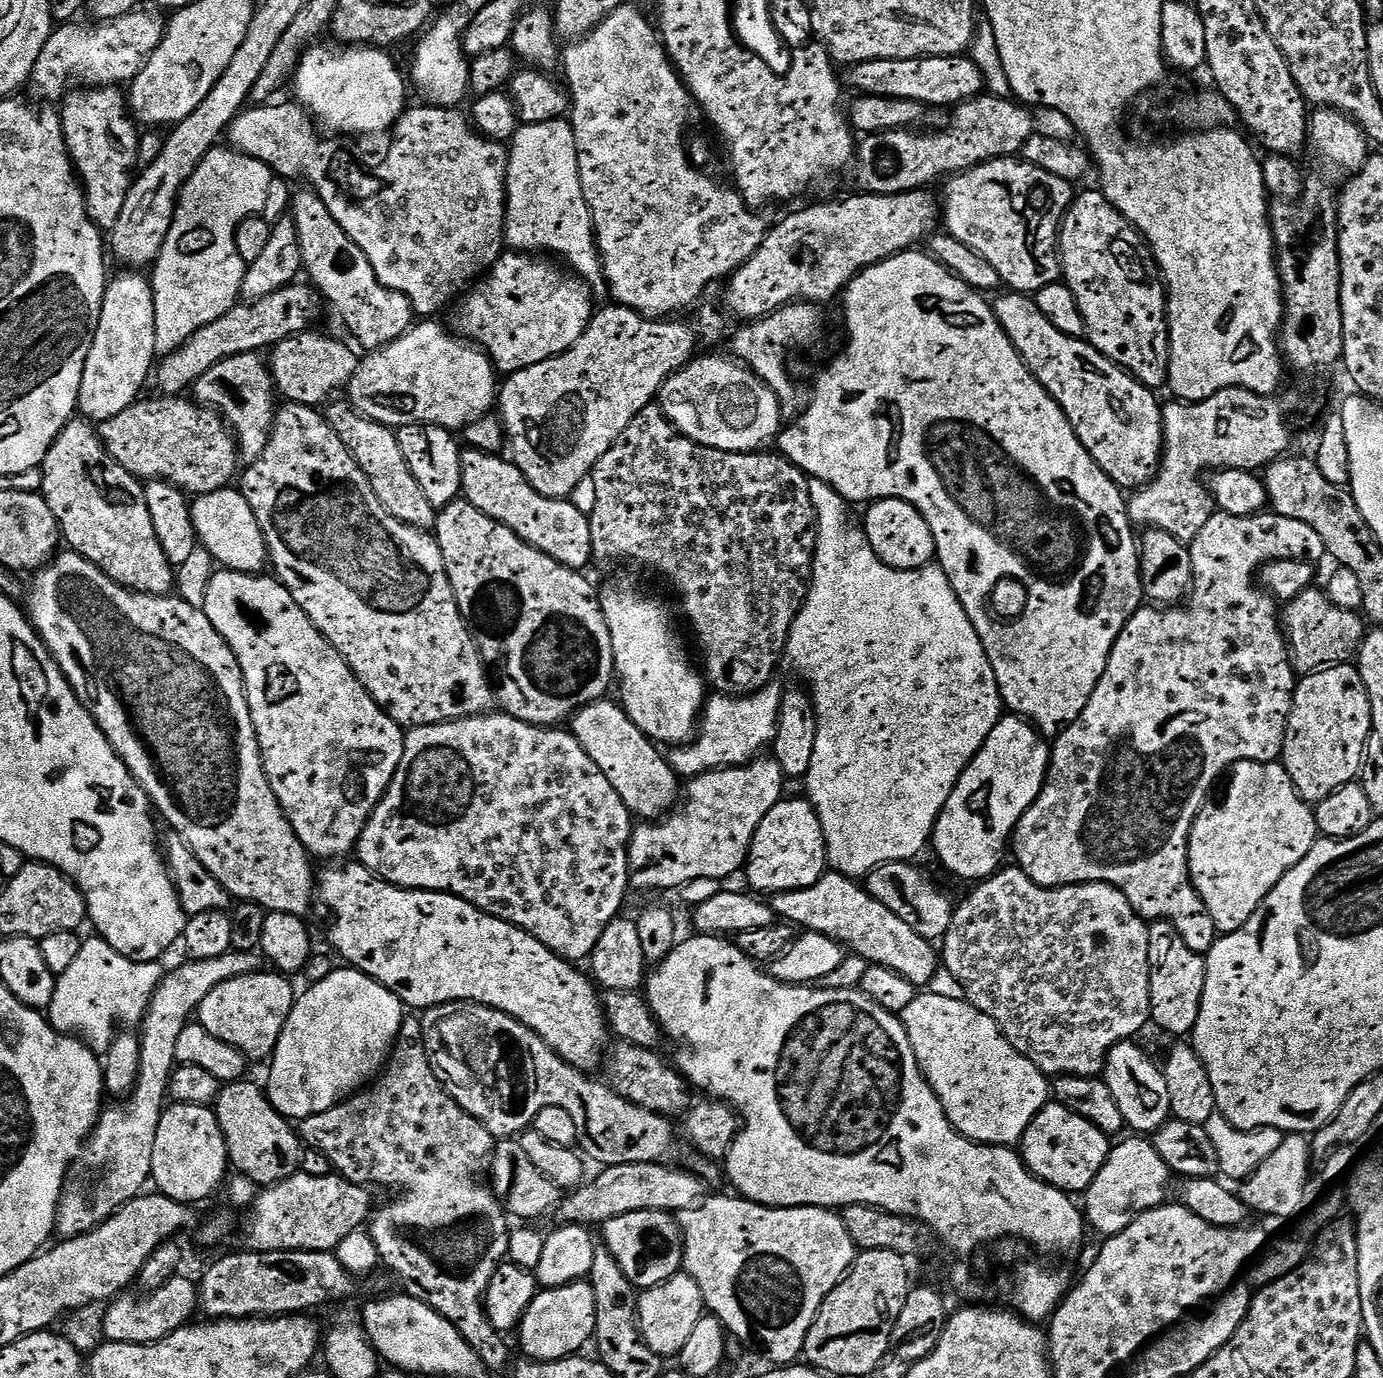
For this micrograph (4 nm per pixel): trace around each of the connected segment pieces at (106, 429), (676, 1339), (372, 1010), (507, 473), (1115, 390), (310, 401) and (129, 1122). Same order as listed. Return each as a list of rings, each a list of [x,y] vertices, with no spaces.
[[[180,396],[157,397],[138,400],[99,425],[98,435],[108,455],[141,481],[167,480],[188,494],[204,496],[229,487],[238,465],[238,449],[223,417]]]
[[[677,1274],[658,1286],[643,1289],[636,1302],[640,1336],[648,1344],[648,1349],[662,1358],[679,1357],[682,1346],[686,1346],[690,1334],[694,1334],[694,1326],[698,1326],[705,1312],[702,1294],[694,1280],[686,1274]]]
[[[354,966],[337,967],[324,981],[305,987],[304,990],[305,992],[301,996],[299,993],[295,997],[290,1018],[282,1030],[276,1051],[270,1057],[272,1069],[268,1072],[268,1084],[266,1083],[268,1101],[281,1116],[292,1122],[303,1122],[308,1116],[322,1114],[340,1103],[341,1100],[347,1100],[361,1086],[367,1085],[385,1067],[386,1061],[389,1059],[390,1053],[395,1045],[396,1036],[400,1033],[400,1024],[406,1018],[405,1005],[401,1004],[399,998],[386,986],[382,986],[377,980],[372,980],[366,973],[360,972]]]
[[[468,450],[461,455],[463,499],[469,500],[475,508],[482,510],[499,524],[516,532],[518,538],[537,548],[566,568],[587,569],[588,560],[593,559],[592,535],[589,513],[584,512],[571,499],[555,500],[543,496],[518,470],[511,459],[490,452]]]
[[[1013,291],[1007,295],[995,301],[996,320],[1006,330],[1024,365],[1036,375],[1036,381],[1056,399],[1074,434],[1078,434],[1082,446],[1086,446],[1090,458],[1094,458],[1096,465],[1111,476],[1122,490],[1139,490],[1151,484],[1160,470],[1164,454],[1164,414],[1161,401],[1156,401],[1157,393],[1129,376],[1114,361],[1106,359],[1087,339],[1067,336],[1054,330],[1054,326],[1046,322],[1042,310],[1038,310],[1031,295]]]
[[[301,332],[273,345],[268,361],[273,383],[281,397],[286,396],[284,398],[289,403],[318,408],[329,401],[328,394],[333,390],[347,387],[356,373],[360,358],[348,345],[315,332]]]
[[[229,950],[218,958],[206,960],[188,960],[181,968],[169,971],[156,988],[151,1002],[148,1004],[148,1012],[144,1015],[142,1029],[144,1036],[140,1041],[140,1076],[136,1079],[136,1087],[132,1089],[125,1108],[105,1107],[100,1113],[95,1128],[92,1129],[82,1151],[79,1160],[71,1169],[70,1175],[64,1181],[64,1191],[60,1194],[60,1204],[56,1207],[57,1233],[61,1237],[81,1236],[90,1230],[94,1230],[102,1222],[106,1222],[118,1211],[123,1204],[129,1204],[137,1196],[145,1191],[144,1183],[149,1183],[152,1174],[152,1155],[154,1154],[154,1138],[158,1134],[158,1122],[166,1107],[166,1097],[170,1092],[170,1081],[176,1063],[176,1047],[178,1046],[178,1034],[193,1019],[194,1013],[200,1004],[214,990],[214,986],[222,986],[222,982],[230,982],[230,978],[248,976],[251,972],[259,972],[262,968],[261,957],[256,952],[238,952]]]

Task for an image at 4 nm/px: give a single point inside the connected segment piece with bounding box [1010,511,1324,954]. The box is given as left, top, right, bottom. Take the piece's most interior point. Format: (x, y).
(1187, 692)

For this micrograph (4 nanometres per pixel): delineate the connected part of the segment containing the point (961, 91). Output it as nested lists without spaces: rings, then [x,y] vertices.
[[[932,56],[910,60],[867,60],[851,65],[845,72],[845,85],[861,95],[914,100],[922,105],[955,106],[975,99],[985,87],[984,77],[971,57]]]

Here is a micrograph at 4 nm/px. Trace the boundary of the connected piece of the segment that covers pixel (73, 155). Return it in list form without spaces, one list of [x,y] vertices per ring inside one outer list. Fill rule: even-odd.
[[[84,86],[79,89],[81,92],[75,92],[75,90],[69,91],[65,95],[62,101],[62,107],[59,109],[60,113],[60,125],[64,127],[64,141],[68,147],[68,156],[72,160],[72,167],[78,177],[79,183],[82,185],[82,191],[84,194],[84,204],[88,208],[88,216],[94,221],[97,228],[101,230],[110,230],[118,222],[118,214],[122,214],[122,206],[126,202],[126,194],[128,193],[129,188],[132,186],[134,179],[134,171],[137,167],[136,155],[138,154],[138,146],[140,145],[141,133],[136,132],[138,129],[137,121],[134,119],[129,106],[128,106],[128,97],[125,93],[121,91],[119,87],[116,86]]]

